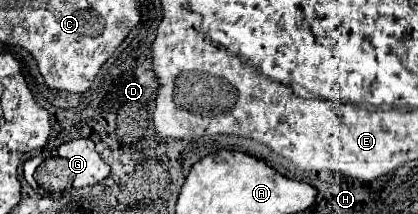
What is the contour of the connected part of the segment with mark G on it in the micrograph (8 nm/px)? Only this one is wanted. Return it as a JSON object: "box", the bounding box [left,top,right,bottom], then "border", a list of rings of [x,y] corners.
{"box":[35,139,109,193],"border":[[[75,139],[57,149],[53,157],[47,157],[35,171],[35,181],[49,193],[63,193],[65,189],[79,189],[85,185],[95,185],[109,175],[109,167],[103,163],[101,155],[95,151],[95,143],[89,139]]]}

